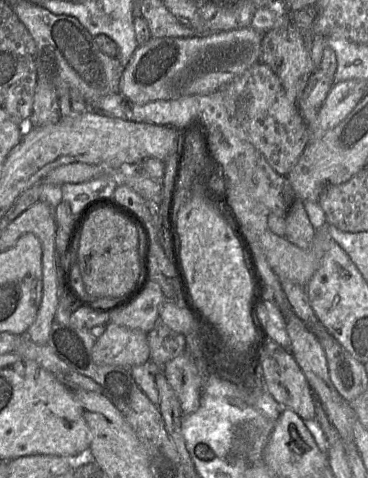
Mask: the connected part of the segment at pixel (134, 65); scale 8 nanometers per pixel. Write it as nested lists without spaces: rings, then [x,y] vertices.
[[[251,26],[195,37],[151,37],[135,50],[125,67],[119,93],[130,103],[145,104],[157,100],[172,100],[183,96],[208,94],[224,87],[260,62],[263,33]]]

